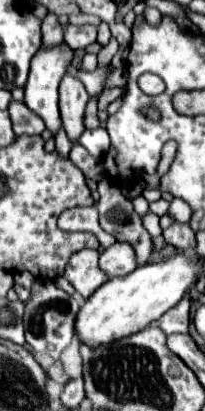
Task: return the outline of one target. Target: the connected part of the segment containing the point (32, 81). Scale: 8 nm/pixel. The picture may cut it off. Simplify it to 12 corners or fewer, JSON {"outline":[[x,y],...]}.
{"outline":[[65,43],[31,59],[25,105],[57,135],[59,83],[73,61]]}

